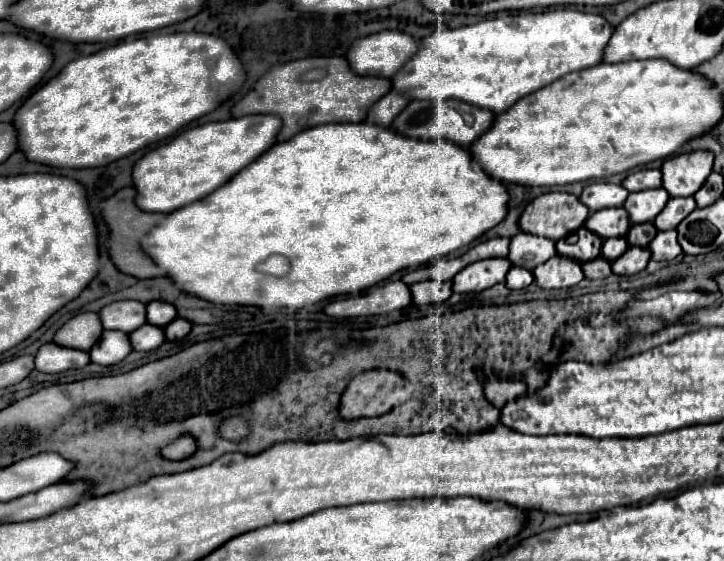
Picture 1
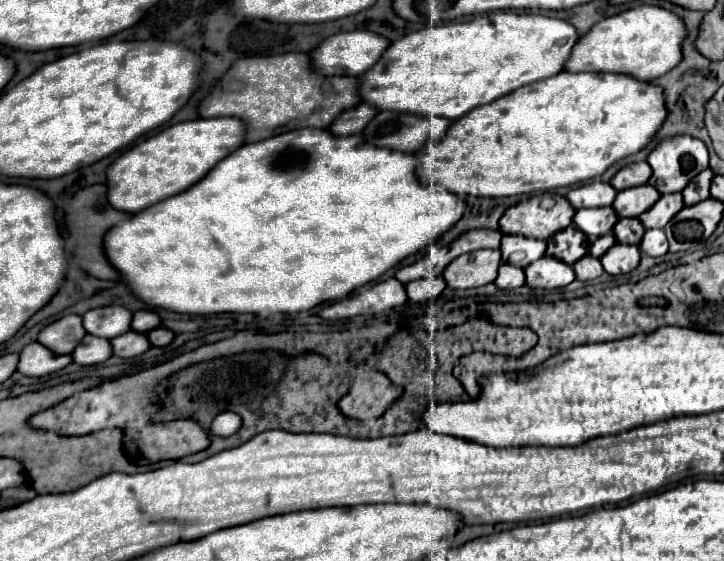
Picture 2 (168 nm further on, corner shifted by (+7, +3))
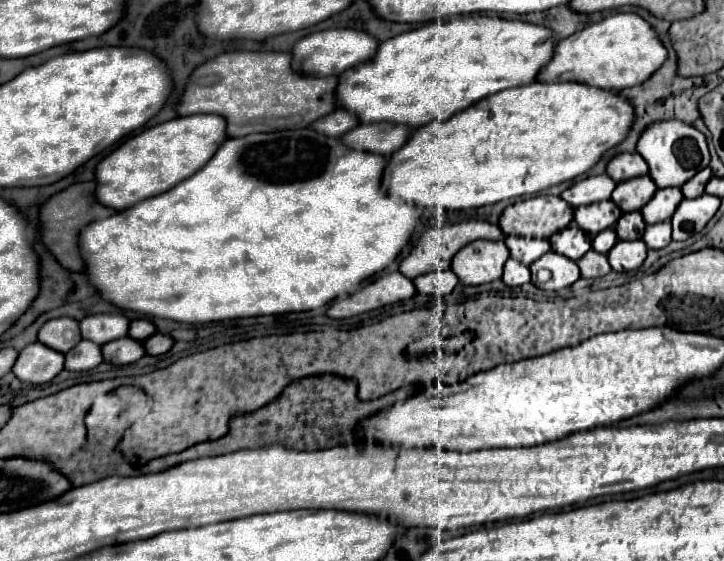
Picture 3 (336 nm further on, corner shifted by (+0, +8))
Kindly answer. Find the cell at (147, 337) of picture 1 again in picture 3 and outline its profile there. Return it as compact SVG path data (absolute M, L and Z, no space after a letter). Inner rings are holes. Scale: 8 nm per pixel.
M120 338L116 342L104 344L102 356L104 356L104 362L126 366L126 364L134 364L136 360L140 360L144 356L144 348L140 342L132 342L132 338Z

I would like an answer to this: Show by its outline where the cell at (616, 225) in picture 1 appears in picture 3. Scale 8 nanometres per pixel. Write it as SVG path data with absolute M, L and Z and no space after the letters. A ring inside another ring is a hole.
M604 200L588 206L578 206L574 210L574 220L580 230L584 230L590 236L596 236L600 230L612 228L618 222L620 214L620 208L612 200Z

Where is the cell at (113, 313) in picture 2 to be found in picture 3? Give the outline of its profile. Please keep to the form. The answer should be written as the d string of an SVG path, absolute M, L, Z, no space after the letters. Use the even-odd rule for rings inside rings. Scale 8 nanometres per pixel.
M94 314L80 322L80 332L84 340L98 346L124 338L128 334L128 318L122 314Z

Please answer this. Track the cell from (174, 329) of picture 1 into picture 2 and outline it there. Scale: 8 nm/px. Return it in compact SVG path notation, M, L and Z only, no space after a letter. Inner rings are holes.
M157 327L157 329L149 331L149 341L151 341L151 345L155 345L155 347L165 347L165 345L169 345L169 343L173 341L173 337L175 337L175 333L173 333L171 329L167 329L167 327Z

